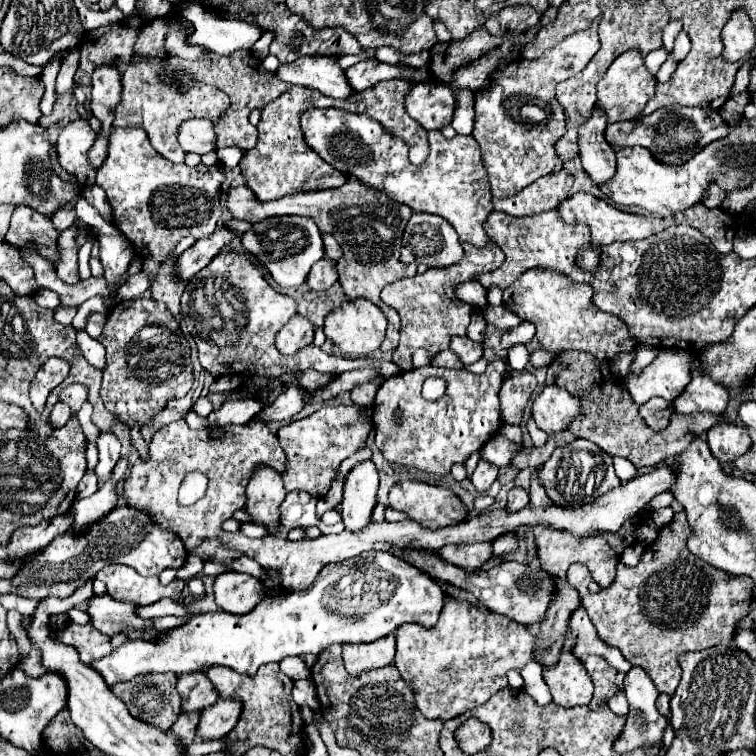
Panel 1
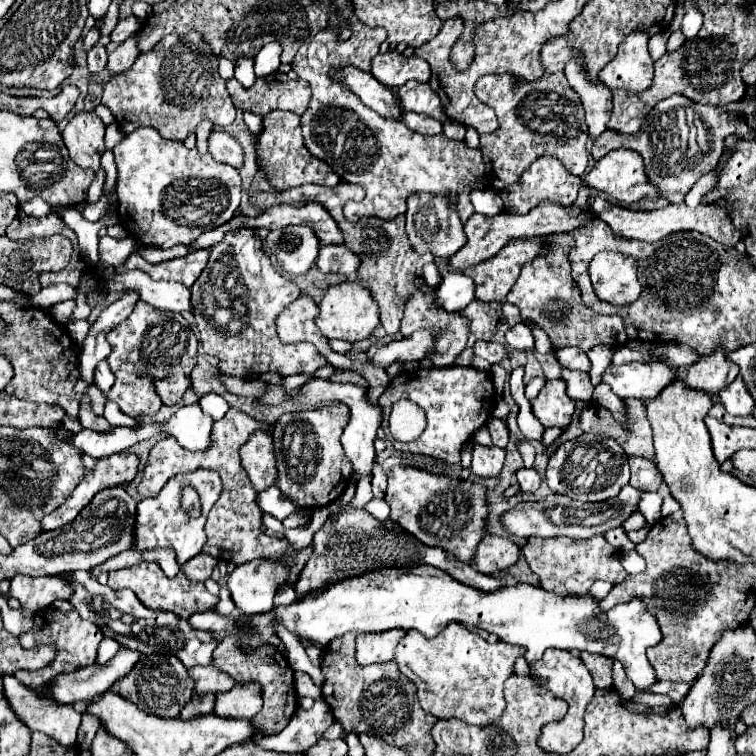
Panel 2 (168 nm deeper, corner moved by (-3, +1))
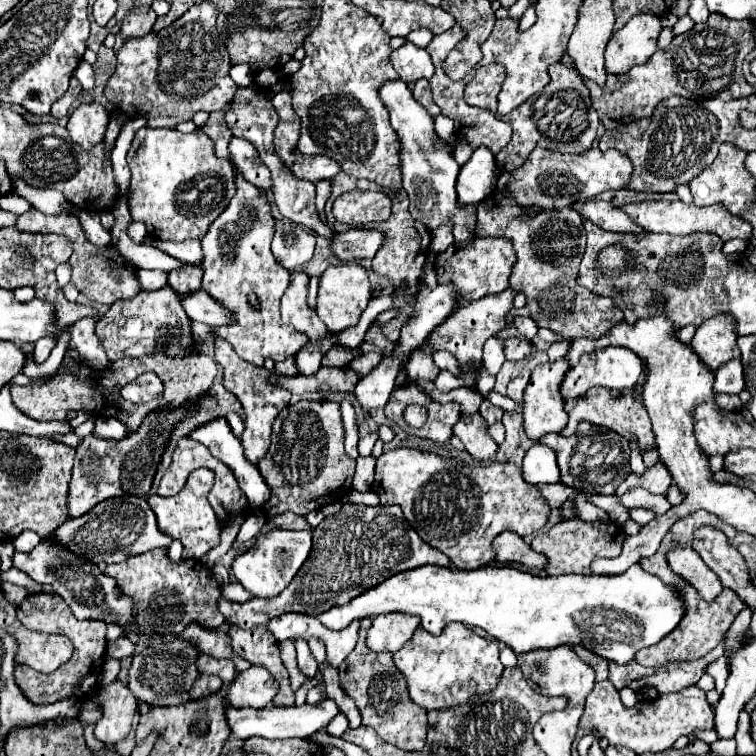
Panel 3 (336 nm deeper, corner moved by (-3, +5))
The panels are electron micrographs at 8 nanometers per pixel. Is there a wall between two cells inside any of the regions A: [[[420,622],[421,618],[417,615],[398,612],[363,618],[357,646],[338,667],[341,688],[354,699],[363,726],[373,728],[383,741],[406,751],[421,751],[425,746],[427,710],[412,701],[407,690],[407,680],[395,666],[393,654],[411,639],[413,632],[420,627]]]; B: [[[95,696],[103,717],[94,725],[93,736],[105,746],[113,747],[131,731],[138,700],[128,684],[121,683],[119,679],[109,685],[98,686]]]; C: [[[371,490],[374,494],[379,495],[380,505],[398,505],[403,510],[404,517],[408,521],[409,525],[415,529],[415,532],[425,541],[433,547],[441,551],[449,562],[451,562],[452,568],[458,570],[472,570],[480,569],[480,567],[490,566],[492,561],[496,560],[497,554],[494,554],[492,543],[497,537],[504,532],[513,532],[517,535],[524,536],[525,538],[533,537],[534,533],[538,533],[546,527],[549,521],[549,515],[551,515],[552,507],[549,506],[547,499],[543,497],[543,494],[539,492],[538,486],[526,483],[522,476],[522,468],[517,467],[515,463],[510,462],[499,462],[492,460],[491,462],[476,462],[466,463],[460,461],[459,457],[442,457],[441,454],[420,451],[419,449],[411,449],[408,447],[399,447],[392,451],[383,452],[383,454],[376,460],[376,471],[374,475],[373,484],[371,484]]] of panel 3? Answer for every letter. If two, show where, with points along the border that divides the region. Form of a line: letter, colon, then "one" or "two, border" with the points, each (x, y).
A: two, border (372, 618), (365, 637), (366, 646), (370, 650), (388, 650), (392, 654)
B: one
C: one

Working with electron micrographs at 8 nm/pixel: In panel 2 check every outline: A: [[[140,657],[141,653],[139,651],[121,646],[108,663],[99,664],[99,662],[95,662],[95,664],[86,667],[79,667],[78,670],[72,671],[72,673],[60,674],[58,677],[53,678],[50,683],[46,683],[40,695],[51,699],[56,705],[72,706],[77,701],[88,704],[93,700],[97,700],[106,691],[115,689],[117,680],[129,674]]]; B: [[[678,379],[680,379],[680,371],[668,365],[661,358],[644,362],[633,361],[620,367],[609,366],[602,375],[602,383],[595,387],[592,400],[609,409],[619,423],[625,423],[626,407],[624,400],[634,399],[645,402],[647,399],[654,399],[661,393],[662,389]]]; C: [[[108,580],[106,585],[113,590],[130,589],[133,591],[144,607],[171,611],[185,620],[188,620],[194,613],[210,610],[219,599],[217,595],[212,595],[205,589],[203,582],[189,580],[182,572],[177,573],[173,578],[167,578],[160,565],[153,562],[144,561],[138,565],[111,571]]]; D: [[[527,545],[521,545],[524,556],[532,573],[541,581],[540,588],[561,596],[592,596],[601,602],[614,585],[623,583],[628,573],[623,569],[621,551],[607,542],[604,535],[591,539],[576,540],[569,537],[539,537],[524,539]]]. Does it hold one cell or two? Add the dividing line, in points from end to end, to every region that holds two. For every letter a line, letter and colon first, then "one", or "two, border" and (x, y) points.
A: one
B: two, border (602, 382), (606, 382), (623, 400)
C: one
D: two, border (613, 585), (605, 580), (597, 579), (589, 588), (588, 593)

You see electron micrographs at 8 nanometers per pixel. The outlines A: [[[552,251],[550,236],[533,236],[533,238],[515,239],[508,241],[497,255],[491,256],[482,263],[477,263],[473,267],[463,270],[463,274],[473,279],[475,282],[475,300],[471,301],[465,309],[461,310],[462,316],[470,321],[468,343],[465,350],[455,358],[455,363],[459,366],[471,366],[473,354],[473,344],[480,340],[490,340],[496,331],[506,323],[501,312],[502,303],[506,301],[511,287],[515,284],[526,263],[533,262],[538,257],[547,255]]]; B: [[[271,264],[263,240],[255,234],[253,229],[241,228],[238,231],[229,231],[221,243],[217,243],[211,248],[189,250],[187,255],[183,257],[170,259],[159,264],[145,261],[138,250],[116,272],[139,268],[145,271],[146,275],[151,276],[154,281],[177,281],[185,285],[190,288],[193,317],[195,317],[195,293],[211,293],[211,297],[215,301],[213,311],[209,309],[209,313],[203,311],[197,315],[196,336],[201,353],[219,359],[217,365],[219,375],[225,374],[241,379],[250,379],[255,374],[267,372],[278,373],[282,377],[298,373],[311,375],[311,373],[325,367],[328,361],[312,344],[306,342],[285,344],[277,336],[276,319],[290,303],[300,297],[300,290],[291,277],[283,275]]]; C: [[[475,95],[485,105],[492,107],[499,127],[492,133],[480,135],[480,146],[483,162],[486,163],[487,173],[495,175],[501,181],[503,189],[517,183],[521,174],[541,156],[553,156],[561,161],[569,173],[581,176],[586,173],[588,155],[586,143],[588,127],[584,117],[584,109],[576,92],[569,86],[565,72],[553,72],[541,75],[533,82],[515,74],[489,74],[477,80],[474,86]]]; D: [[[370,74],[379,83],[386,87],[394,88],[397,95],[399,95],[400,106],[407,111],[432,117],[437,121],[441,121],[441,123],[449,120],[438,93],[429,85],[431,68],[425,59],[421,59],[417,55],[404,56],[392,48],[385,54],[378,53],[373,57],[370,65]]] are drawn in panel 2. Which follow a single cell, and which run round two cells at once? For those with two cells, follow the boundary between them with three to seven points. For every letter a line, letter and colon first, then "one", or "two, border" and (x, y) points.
A: two, border (476, 298), (486, 302), (498, 301), (501, 304)
B: two, border (210, 248), (206, 264), (190, 288)
C: one
D: two, border (428, 82), (411, 79), (395, 89)

